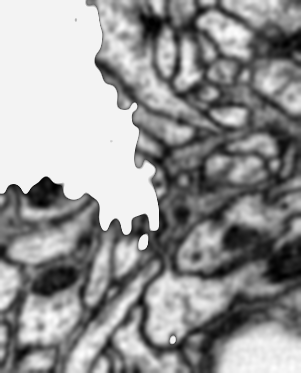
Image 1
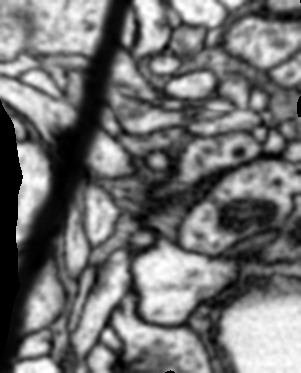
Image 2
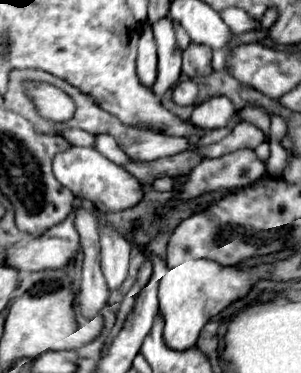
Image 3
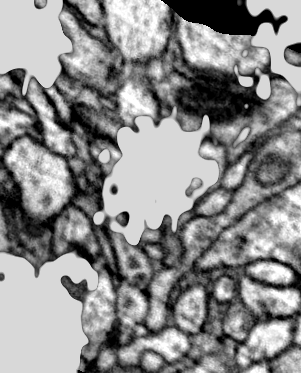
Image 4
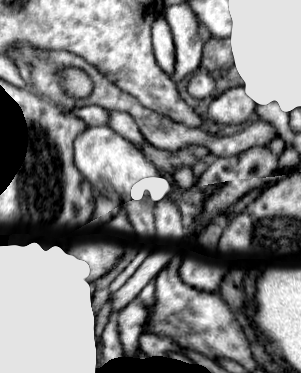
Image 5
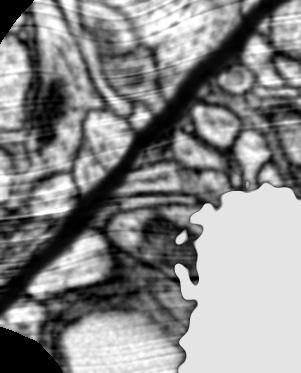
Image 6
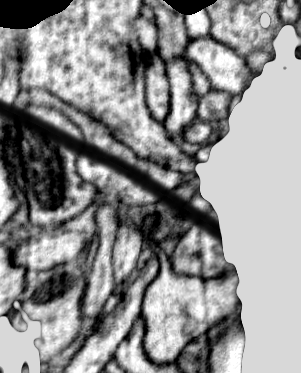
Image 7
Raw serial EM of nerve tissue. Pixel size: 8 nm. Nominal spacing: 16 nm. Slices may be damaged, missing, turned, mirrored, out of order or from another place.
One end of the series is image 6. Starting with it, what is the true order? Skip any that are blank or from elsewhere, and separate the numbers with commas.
6, 4, 5, 2, 3, 7, 1

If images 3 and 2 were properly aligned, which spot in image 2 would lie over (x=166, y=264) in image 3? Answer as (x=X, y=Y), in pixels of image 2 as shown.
(x=175, y=244)

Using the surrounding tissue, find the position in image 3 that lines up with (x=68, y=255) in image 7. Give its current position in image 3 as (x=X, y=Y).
(x=55, y=260)

